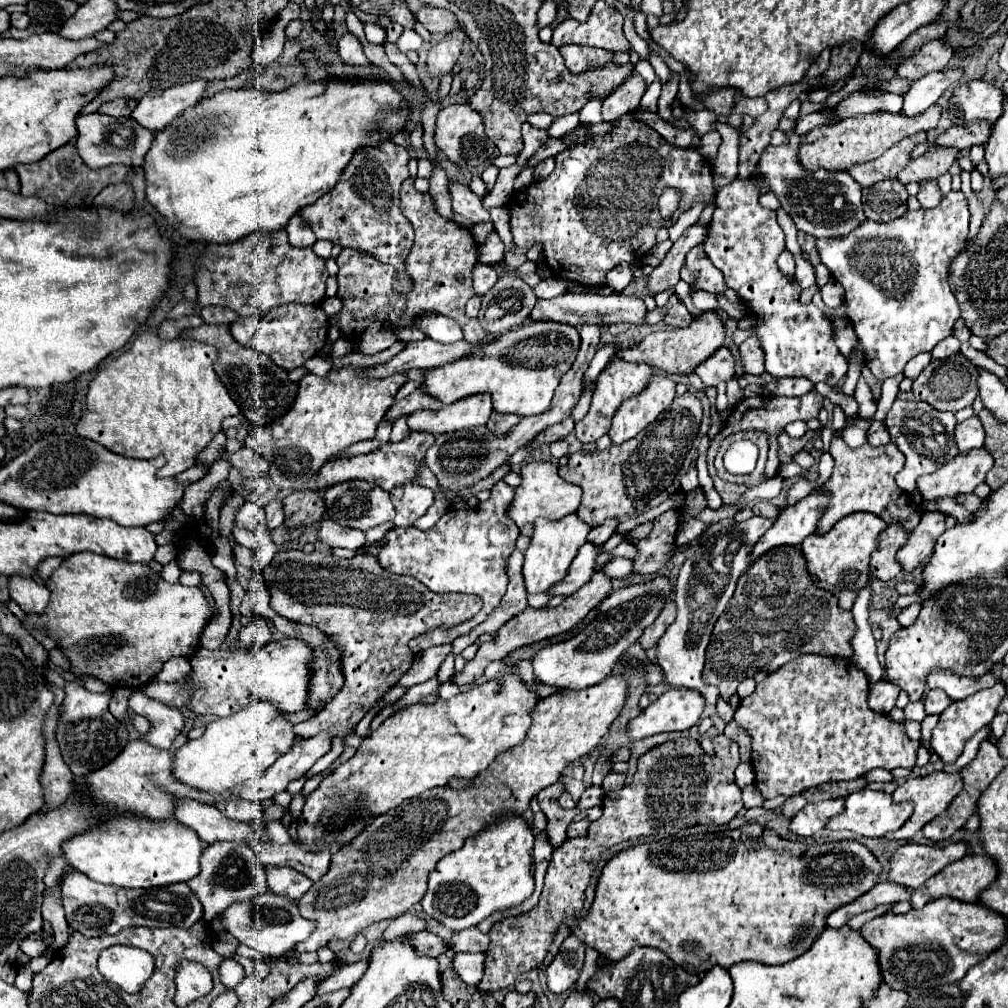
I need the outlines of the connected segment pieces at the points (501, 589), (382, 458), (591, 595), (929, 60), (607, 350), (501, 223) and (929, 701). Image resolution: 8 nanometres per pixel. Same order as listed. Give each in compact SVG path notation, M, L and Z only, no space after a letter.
M498 481L498 485L492 489L492 497L472 509L462 503L456 493L446 491L446 497L450 497L450 511L446 511L434 527L430 527L428 531L420 531L416 527L394 527L386 535L388 543L380 547L378 555L378 561L384 569L396 575L410 575L434 593L468 593L482 599L480 613L474 615L470 621L464 621L452 629L430 631L412 639L408 643L412 653L418 655L432 645L452 643L456 637L462 637L472 631L498 607L508 585L506 559L516 549L514 543L520 535L518 527L508 517L508 505L512 495L514 489Z
M410 433L408 439L400 441L400 443L386 443L380 449L366 453L366 455L352 455L352 457L342 457L336 459L334 463L326 463L326 467L322 467L318 471L318 489L328 489L334 483L344 483L344 481L368 481L372 485L378 485L386 491L390 491L396 485L402 483L412 483L418 471L418 463L424 461L426 451L430 449L430 445L434 443L434 435L418 435L418 433Z
M598 569L598 573L592 575L590 583L586 583L586 587L580 587L574 595L568 595L558 607L554 609L526 609L522 611L520 615L516 615L514 619L510 619L508 623L504 623L498 633L494 635L494 639L490 643L482 643L476 657L466 661L464 669L460 673L456 673L452 677L452 683L454 685L468 685L468 683L474 683L478 681L482 675L484 675L484 669L490 661L502 661L506 655L510 655L512 651L520 649L520 647L526 647L526 645L532 645L532 643L538 643L538 641L544 641L544 639L550 639L550 637L556 637L556 635L562 635L562 633L568 633L574 625L578 625L608 593L612 591L612 585L610 585L610 579L604 575L602 569Z
M932 41L926 47L920 47L918 53L914 53L912 57L904 59L896 75L908 81L918 81L922 75L930 71L942 71L952 59L952 55L954 53L950 51L950 47L942 47L942 43Z
M608 343L606 347L598 349L598 353L594 355L594 359L592 359L592 363L590 363L584 379L592 379L594 381L598 377L598 373L606 367L606 363L610 361L610 357L616 353L616 349L618 349L618 343Z
M494 207L490 209L492 215L492 223L494 223L494 231L500 235L500 239L504 241L504 251L512 251L514 249L514 241L512 241L512 231L510 231L510 217L506 213L506 209L502 207Z
M932 689L928 691L926 699L924 699L924 707L926 707L926 715L940 715L952 701L946 699L946 695L942 695L942 691Z

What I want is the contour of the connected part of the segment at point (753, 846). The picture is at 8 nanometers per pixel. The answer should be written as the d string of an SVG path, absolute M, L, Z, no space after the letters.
M748 823L748 825L738 827L738 829L706 831L706 833L686 835L686 837L674 837L674 839L644 843L644 845L628 847L628 849L620 851L618 855L614 855L612 859L606 861L606 865L604 865L604 869L598 877L596 895L594 895L594 903L592 903L590 911L582 919L578 919L576 925L570 927L570 933L576 935L582 943L596 949L602 957L606 957L610 961L620 961L636 945L652 947L652 933L658 933L658 937L662 937L660 943L658 943L658 949L664 951L674 963L682 965L688 973L706 973L716 965L728 969L730 965L740 963L740 961L758 961L758 963L764 963L764 965L782 965L782 963L788 963L788 961L800 957L802 953L806 953L812 947L812 943L826 929L826 915L830 915L830 911L834 911L834 909L838 909L846 903L852 903L854 899L858 899L860 895L870 891L878 883L880 869L882 867L880 867L878 859L864 845L860 845L856 841L814 843L814 845L806 845L806 849L804 849L804 843L794 843L794 841L780 839L774 831L770 831L770 829L766 829L758 823Z

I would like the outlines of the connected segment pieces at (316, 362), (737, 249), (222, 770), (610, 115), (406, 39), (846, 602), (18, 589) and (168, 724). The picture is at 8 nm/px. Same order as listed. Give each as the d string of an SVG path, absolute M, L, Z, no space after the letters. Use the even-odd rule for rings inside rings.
M316 355L314 359L308 359L308 361L304 363L304 369L306 369L308 373L312 373L312 375L318 375L318 377L322 377L322 379L324 379L324 377L330 373L330 369L332 369L332 363Z
M734 177L720 189L704 251L714 267L724 273L726 285L746 303L746 313L756 317L752 329L764 351L766 373L774 379L808 377L814 383L824 381L836 387L848 371L848 361L834 343L826 315L812 303L802 304L798 283L780 273L776 259L784 251L784 231L776 221L776 211L764 209L758 203L758 195L758 183L750 183L750 177Z
M250 703L238 715L210 721L200 739L188 741L174 755L174 779L214 797L234 791L246 779L258 779L294 743L292 723L282 715L282 711L266 703Z
M634 73L630 81L626 81L620 89L616 89L610 97L604 99L602 121L614 121L616 117L622 117L622 115L636 111L644 91L646 91L644 79L638 73Z
M404 29L402 35L396 42L396 45L399 49L416 49L421 46L421 37L414 30Z
M850 515L850 519L842 519L836 523L826 535L810 535L802 543L802 555L806 559L806 571L810 579L818 581L818 587L832 593L838 599L838 607L850 611L858 591L868 585L868 561L874 551L876 537L886 529L886 523L876 515Z
M12 575L8 577L8 589L10 589L10 599L14 599L26 613L40 615L48 605L50 591L42 583L36 583L32 577Z
M140 689L132 693L130 709L150 721L150 731L144 733L142 739L158 749L168 749L184 727L184 717L178 709L170 709L160 701L148 699Z

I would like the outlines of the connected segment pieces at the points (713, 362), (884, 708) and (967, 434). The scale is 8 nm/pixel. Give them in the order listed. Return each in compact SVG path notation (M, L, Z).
M720 347L710 359L696 367L696 373L704 385L726 383L734 377L734 357L726 347Z
M878 681L870 685L870 695L868 695L868 705L872 711L888 715L892 707L896 705L896 697L900 693L900 687L890 683L890 681Z
M972 415L970 419L958 423L954 429L954 439L956 439L956 447L960 455L972 449L980 449L984 445L984 429L980 419Z

